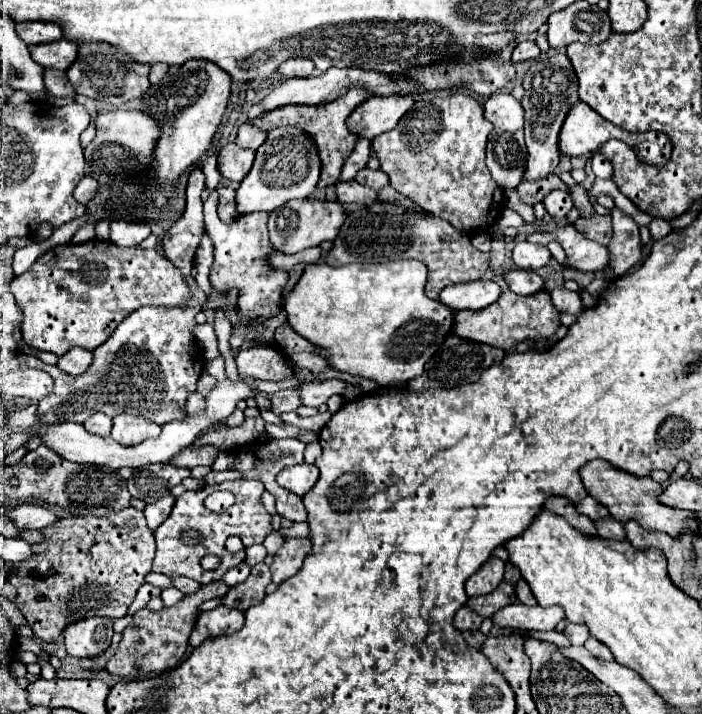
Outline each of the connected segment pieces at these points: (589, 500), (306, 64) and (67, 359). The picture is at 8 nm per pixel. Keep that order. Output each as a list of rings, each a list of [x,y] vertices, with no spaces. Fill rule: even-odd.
[[[584,497],[578,505],[578,511],[582,511],[584,515],[588,515],[590,519],[602,519],[602,517],[608,517],[608,509],[598,501],[598,499],[594,499],[594,497]]]
[[[288,59],[286,63],[282,63],[278,73],[282,75],[282,79],[310,77],[314,73],[314,63],[310,59]]]
[[[72,347],[66,355],[60,357],[58,367],[70,375],[82,375],[94,361],[94,353],[82,347]]]

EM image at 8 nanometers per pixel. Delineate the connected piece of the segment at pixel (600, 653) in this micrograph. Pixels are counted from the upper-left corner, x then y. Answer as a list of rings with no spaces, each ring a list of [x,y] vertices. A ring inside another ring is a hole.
[[[590,637],[590,639],[584,643],[584,647],[586,647],[594,657],[598,657],[598,659],[604,659],[604,661],[612,661],[612,659],[614,659],[612,653],[610,653],[610,649],[608,649],[604,643],[600,643],[598,639],[594,639],[594,637]]]

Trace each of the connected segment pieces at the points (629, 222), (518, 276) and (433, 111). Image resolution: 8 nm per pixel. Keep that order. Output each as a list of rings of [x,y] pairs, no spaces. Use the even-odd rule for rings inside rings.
[[[618,207],[612,209],[612,223],[614,223],[614,235],[612,235],[612,241],[608,243],[612,259],[608,267],[616,275],[624,275],[642,257],[640,233],[634,219],[622,213]]]
[[[524,269],[506,271],[504,273],[504,281],[518,295],[530,295],[530,293],[536,293],[536,291],[544,289],[544,279],[538,273],[524,271]]]
[[[454,93],[448,97],[432,97],[430,101],[416,101],[414,111],[410,111],[410,115],[404,115],[398,127],[378,135],[378,139],[372,139],[372,149],[380,159],[380,169],[390,177],[390,185],[398,193],[412,199],[424,211],[450,221],[460,231],[484,231],[490,229],[502,213],[502,209],[492,207],[502,207],[504,203],[504,191],[494,183],[484,163],[490,131],[492,125],[484,119],[482,105],[470,95]]]

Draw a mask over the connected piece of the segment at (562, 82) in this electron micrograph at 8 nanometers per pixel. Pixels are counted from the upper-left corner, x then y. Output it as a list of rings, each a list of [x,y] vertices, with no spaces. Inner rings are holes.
[[[556,53],[552,57],[536,61],[524,75],[522,87],[526,89],[522,97],[524,107],[524,137],[526,137],[526,149],[528,149],[528,163],[526,163],[526,179],[540,179],[552,173],[558,167],[560,161],[560,149],[558,149],[558,135],[562,129],[562,123],[574,103],[580,101],[578,97],[578,79],[576,71],[568,59],[566,53]]]

